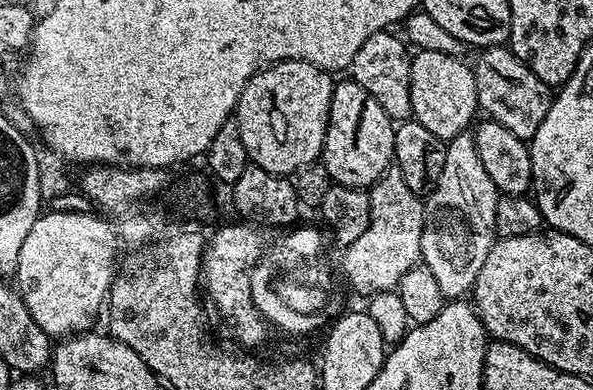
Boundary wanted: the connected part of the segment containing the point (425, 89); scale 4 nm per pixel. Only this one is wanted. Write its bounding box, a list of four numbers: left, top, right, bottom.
[408,50,480,141]

